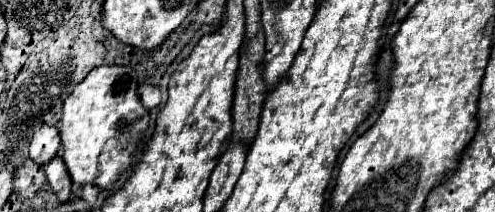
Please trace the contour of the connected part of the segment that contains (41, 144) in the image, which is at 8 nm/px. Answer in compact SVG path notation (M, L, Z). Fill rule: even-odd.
M41 126L35 130L29 144L29 158L37 164L47 164L59 152L61 138L57 126Z

